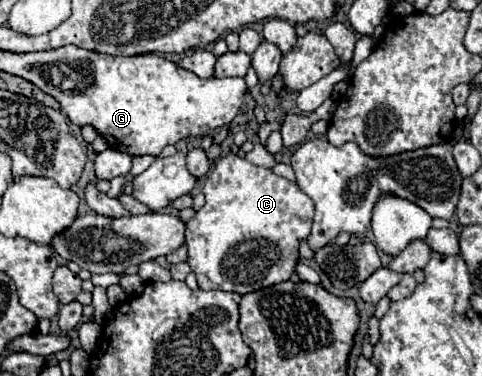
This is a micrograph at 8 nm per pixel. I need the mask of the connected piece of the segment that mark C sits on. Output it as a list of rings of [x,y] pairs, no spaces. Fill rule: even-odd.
[[[228,154],[214,162],[208,178],[204,180],[206,204],[186,222],[186,246],[188,266],[198,278],[202,290],[228,290],[236,294],[256,292],[260,288],[274,286],[292,276],[300,258],[300,238],[306,238],[312,228],[314,202],[290,180],[276,176],[268,168],[250,164],[248,160]]]

